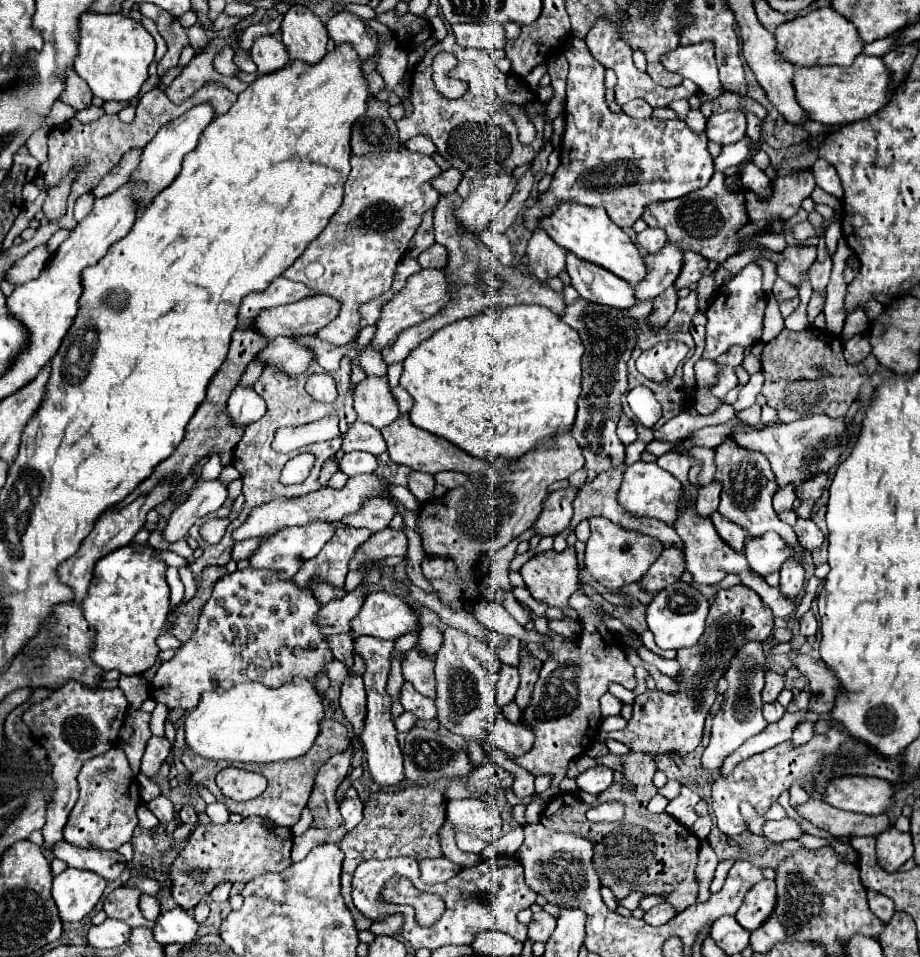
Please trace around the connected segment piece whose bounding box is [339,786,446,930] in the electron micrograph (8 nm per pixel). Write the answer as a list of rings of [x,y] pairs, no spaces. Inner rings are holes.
[[[415,786],[401,790],[401,792],[377,792],[365,802],[361,824],[357,824],[353,830],[345,834],[345,838],[339,842],[339,848],[345,854],[343,860],[343,872],[341,872],[341,894],[345,898],[345,904],[351,908],[355,924],[359,930],[371,928],[371,920],[365,918],[353,904],[351,898],[351,880],[355,868],[371,858],[387,860],[397,856],[411,856],[415,860],[425,858],[439,858],[443,856],[438,837],[438,830],[446,819],[446,801],[441,792],[429,786]],[[405,794],[405,796],[399,796]]]

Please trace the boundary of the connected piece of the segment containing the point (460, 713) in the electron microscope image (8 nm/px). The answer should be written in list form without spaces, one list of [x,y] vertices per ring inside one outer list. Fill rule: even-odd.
[[[447,626],[443,632],[443,646],[439,648],[435,656],[435,676],[437,676],[437,720],[447,730],[463,736],[469,740],[483,742],[489,736],[491,722],[499,712],[499,706],[495,702],[495,684],[497,684],[497,672],[499,672],[499,658],[495,650],[457,628]]]

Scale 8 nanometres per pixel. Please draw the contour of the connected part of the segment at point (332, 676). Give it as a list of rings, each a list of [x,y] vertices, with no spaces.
[[[334,660],[325,666],[325,671],[331,681],[342,683],[347,674],[347,669],[344,663]]]

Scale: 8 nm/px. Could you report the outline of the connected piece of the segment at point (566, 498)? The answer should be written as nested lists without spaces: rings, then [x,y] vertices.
[[[563,488],[563,490],[553,490],[547,500],[543,502],[543,510],[537,516],[537,520],[533,522],[531,530],[535,532],[535,536],[555,536],[557,532],[561,532],[571,516],[573,516],[573,498],[577,494],[577,488]]]

